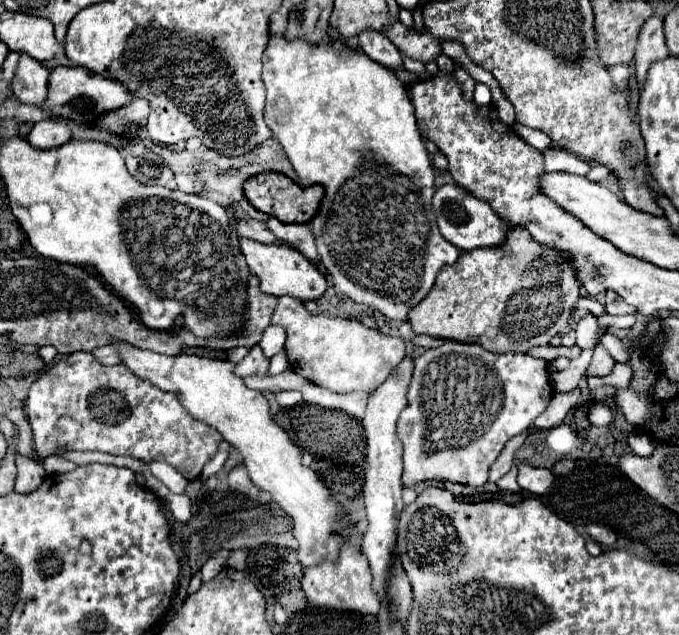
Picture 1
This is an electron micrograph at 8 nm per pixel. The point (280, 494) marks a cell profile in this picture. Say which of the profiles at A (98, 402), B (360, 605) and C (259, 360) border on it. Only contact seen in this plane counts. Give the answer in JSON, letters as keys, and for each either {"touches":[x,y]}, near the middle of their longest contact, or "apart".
{"A":{"touches":[176,397]},"B":{"touches":[337,555]},"C":{"touches":[235,374]}}

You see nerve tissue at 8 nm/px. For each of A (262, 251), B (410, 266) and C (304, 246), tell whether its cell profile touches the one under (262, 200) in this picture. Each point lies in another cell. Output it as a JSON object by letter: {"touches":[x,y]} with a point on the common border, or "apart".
{"A":"apart","B":{"touches":[321,197]},"C":{"touches":[288,222]}}

